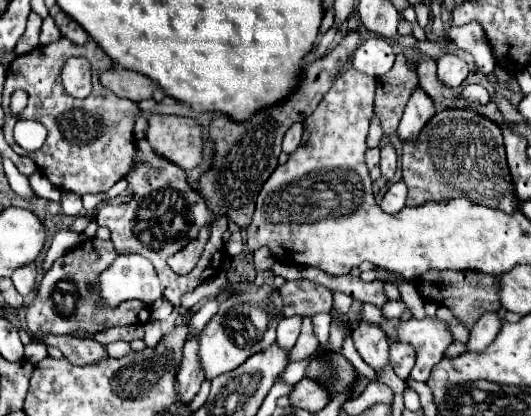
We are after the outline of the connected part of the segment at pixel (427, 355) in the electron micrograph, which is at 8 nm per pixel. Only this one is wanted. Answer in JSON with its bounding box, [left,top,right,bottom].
[362,303,454,381]

